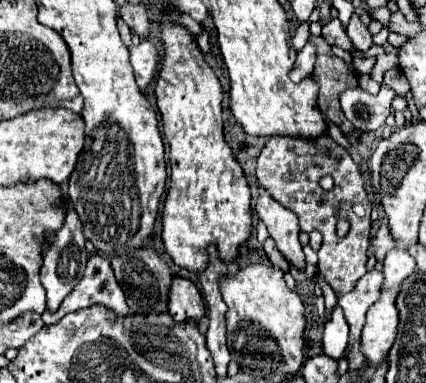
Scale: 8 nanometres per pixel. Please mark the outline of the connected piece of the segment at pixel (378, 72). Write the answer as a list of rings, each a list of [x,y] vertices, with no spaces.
[[[381,53],[381,55],[377,55],[377,61],[375,61],[369,77],[371,77],[373,81],[381,83],[385,71],[395,69],[395,67],[397,67],[397,53]]]

